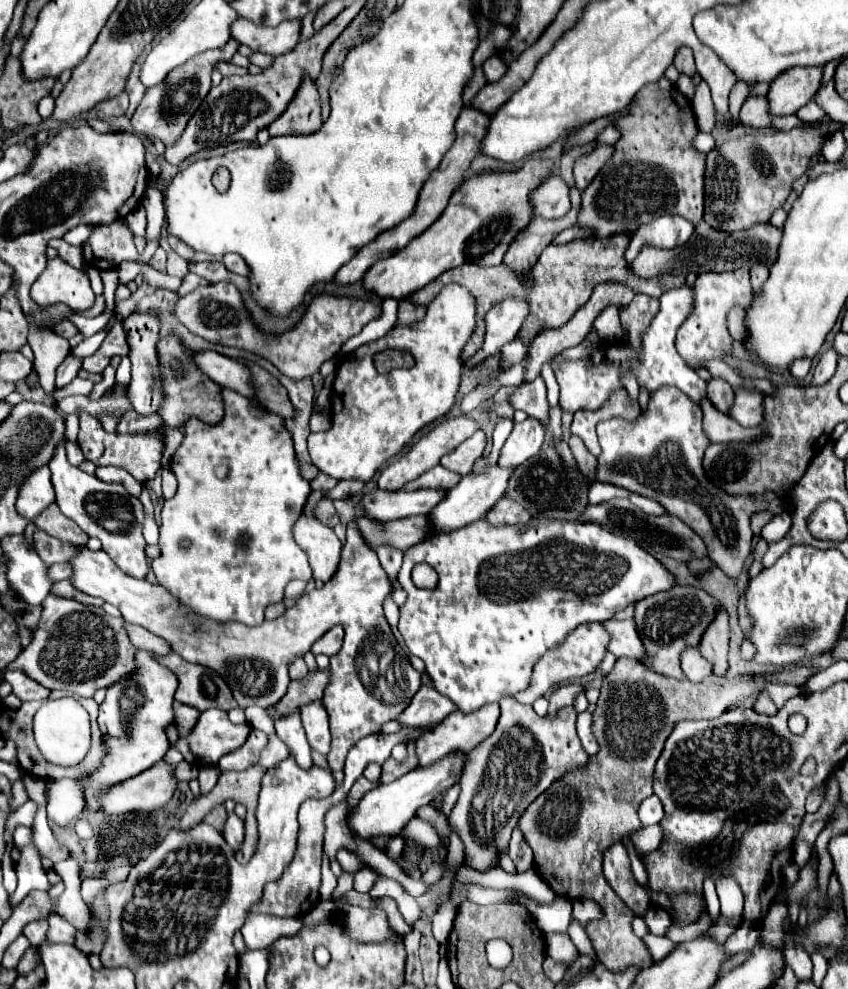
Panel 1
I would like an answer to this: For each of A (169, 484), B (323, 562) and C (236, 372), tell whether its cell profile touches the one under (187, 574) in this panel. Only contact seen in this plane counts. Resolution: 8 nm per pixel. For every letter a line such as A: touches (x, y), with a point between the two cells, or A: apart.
A: touches (176, 482)
B: touches (301, 548)
C: touches (238, 392)

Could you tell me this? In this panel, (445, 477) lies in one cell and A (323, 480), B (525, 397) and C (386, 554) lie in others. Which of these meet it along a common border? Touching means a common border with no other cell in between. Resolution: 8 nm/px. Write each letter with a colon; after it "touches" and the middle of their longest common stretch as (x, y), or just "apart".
A: apart
B: apart
C: apart

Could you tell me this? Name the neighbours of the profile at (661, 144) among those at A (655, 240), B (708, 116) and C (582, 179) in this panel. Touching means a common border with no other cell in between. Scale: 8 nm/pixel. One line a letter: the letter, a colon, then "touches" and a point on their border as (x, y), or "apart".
A: touches (669, 213)
B: touches (695, 116)
C: touches (600, 169)

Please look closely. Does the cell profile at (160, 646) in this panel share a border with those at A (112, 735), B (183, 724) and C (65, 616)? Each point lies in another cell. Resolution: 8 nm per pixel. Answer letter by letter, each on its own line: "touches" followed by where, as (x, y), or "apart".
A: touches (149, 650)
B: apart
C: touches (128, 636)

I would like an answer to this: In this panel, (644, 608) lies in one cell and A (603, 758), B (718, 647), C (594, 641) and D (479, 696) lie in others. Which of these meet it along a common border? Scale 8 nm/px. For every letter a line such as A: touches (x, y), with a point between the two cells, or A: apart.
A: touches (659, 673)
B: touches (707, 625)
C: apart
D: touches (654, 593)

